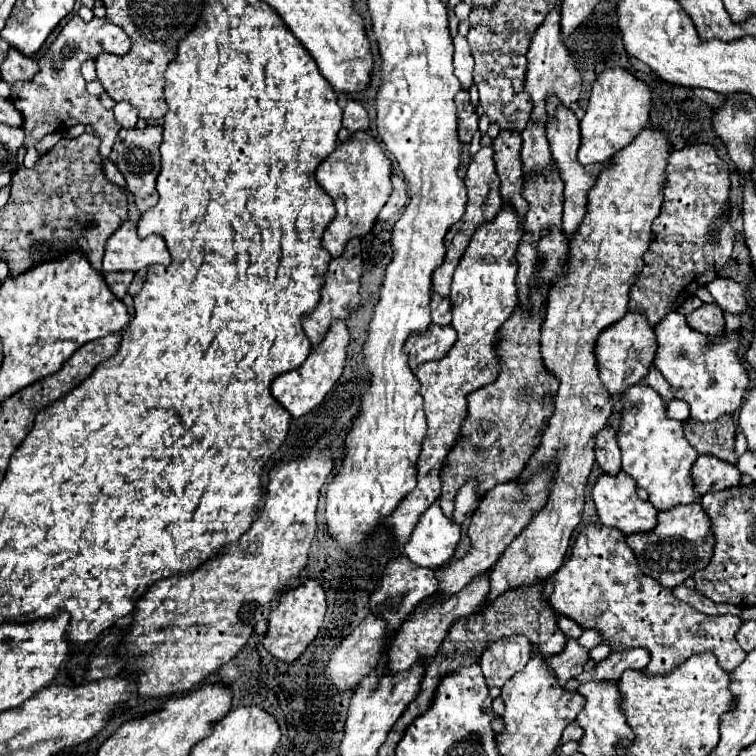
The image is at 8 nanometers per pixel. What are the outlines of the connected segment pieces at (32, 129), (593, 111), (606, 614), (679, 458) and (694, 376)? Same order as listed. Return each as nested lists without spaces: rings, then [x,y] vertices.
[[[72,16],[72,20],[60,30],[58,38],[48,46],[44,56],[40,58],[40,72],[36,78],[28,82],[16,82],[12,86],[12,102],[14,106],[24,114],[24,132],[26,132],[26,156],[24,156],[24,166],[32,168],[34,162],[40,158],[36,152],[36,142],[56,130],[66,130],[76,124],[86,124],[90,130],[100,138],[100,156],[108,158],[116,136],[120,132],[120,126],[114,120],[112,110],[104,110],[98,96],[92,96],[86,92],[86,82],[80,74],[80,66],[96,58],[100,52],[114,52],[114,54],[126,54],[130,50],[130,40],[126,34],[114,26],[108,20],[98,20],[92,18],[90,22],[80,20],[78,16]]]
[[[614,66],[598,74],[592,84],[586,114],[580,120],[582,146],[578,150],[580,164],[596,164],[610,160],[618,150],[626,148],[648,124],[652,108],[652,90],[630,70]]]
[[[588,524],[576,538],[572,554],[554,574],[550,606],[554,606],[556,614],[564,614],[584,628],[600,628],[602,640],[610,640],[612,650],[646,648],[650,652],[648,674],[668,672],[692,654],[702,652],[714,654],[718,666],[726,672],[732,672],[746,658],[746,652],[734,640],[742,624],[738,616],[706,616],[690,604],[680,602],[672,590],[662,588],[654,578],[638,570],[634,554],[624,542],[624,534],[604,524]]]
[[[634,384],[622,392],[622,418],[618,430],[622,470],[648,492],[656,510],[668,510],[674,504],[690,504],[698,498],[690,476],[698,452],[684,438],[682,422],[668,418],[666,406],[662,396],[646,384]]]
[[[670,312],[654,330],[658,352],[654,364],[664,374],[674,390],[674,398],[688,402],[690,414],[698,422],[714,422],[722,414],[734,414],[744,400],[750,376],[740,360],[742,332],[726,332],[722,336],[708,336],[690,330],[684,314]]]

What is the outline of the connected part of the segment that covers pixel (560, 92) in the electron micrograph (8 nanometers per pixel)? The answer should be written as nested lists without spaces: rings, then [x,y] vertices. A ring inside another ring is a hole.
[[[558,6],[554,12],[550,12],[546,16],[542,26],[534,32],[526,58],[528,58],[528,70],[526,70],[526,80],[524,80],[524,92],[530,96],[530,102],[532,102],[530,122],[546,124],[548,122],[548,112],[546,112],[548,96],[556,96],[560,100],[560,104],[568,108],[572,102],[578,100],[578,94],[580,94],[580,72],[578,72],[574,60],[570,58],[570,54],[564,46],[562,34],[558,30]]]

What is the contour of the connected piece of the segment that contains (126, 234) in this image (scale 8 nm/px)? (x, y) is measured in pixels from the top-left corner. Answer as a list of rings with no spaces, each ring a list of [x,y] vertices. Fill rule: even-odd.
[[[126,220],[106,242],[104,248],[104,272],[138,272],[150,264],[168,264],[170,254],[164,238],[148,236],[140,240],[136,236],[136,224]]]

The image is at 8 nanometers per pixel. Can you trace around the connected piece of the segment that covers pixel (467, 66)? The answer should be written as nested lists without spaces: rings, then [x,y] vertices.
[[[462,36],[454,38],[454,68],[456,68],[456,76],[462,82],[462,88],[468,92],[472,86],[472,70],[474,70],[474,58],[470,54],[468,42]]]

